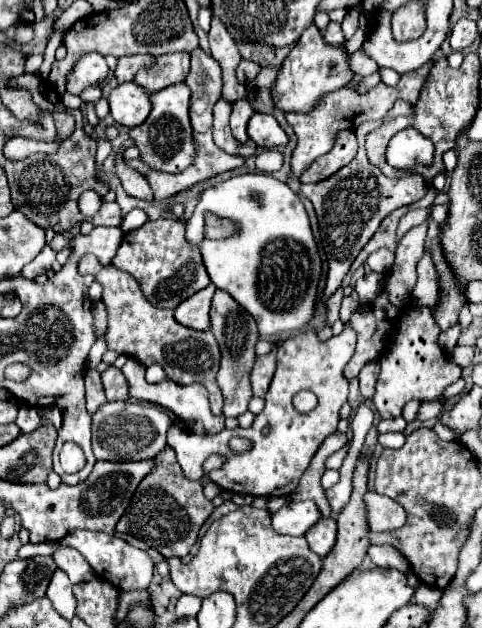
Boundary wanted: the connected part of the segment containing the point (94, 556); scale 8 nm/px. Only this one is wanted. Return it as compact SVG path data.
M75 530L69 536L65 536L61 542L44 542L25 544L25 548L19 550L19 558L31 558L31 556L52 556L59 546L71 546L83 554L83 558L91 564L97 576L109 580L119 590L145 590L153 578L153 560L147 556L147 552L127 544L125 540L117 536L109 536L105 532L91 532L91 530Z

